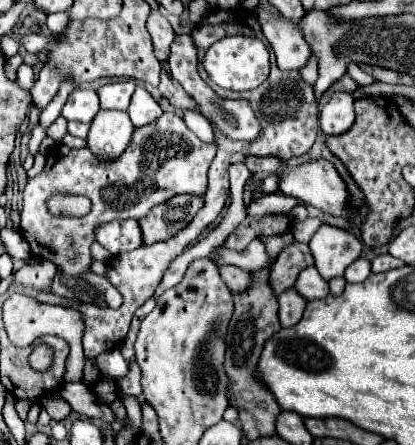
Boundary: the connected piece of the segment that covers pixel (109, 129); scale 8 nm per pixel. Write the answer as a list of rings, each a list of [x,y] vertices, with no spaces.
[[[99,111],[91,121],[87,147],[97,159],[117,159],[129,145],[133,123],[125,111]]]

